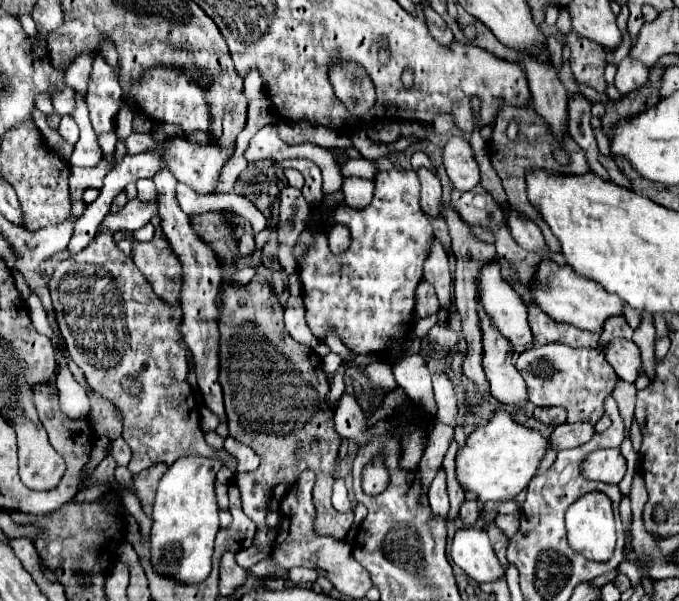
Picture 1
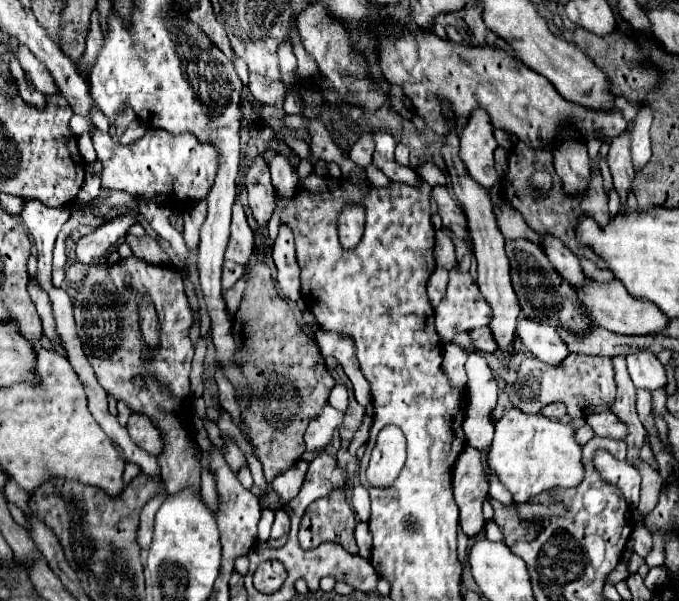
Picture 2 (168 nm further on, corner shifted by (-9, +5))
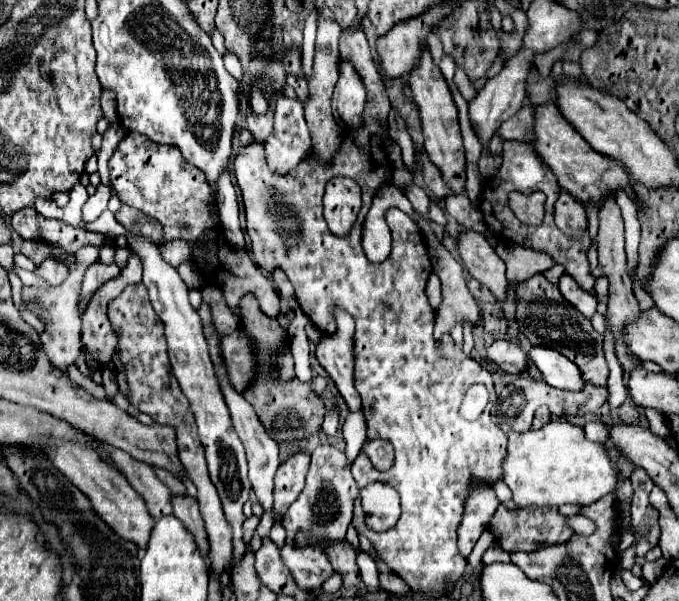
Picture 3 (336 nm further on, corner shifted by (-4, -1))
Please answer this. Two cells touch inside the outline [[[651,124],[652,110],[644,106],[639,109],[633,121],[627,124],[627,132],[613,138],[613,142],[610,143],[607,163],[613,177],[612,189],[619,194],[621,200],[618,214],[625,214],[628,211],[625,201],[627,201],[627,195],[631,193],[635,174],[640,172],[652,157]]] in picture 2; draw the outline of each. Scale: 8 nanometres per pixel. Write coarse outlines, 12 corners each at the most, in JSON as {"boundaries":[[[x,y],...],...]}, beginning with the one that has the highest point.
{"boundaries":[[[639,109],[627,124],[632,164],[640,172],[652,157],[652,110]],[[629,132],[613,138],[607,163],[612,189],[621,208],[631,193],[636,174],[632,164]]]}

